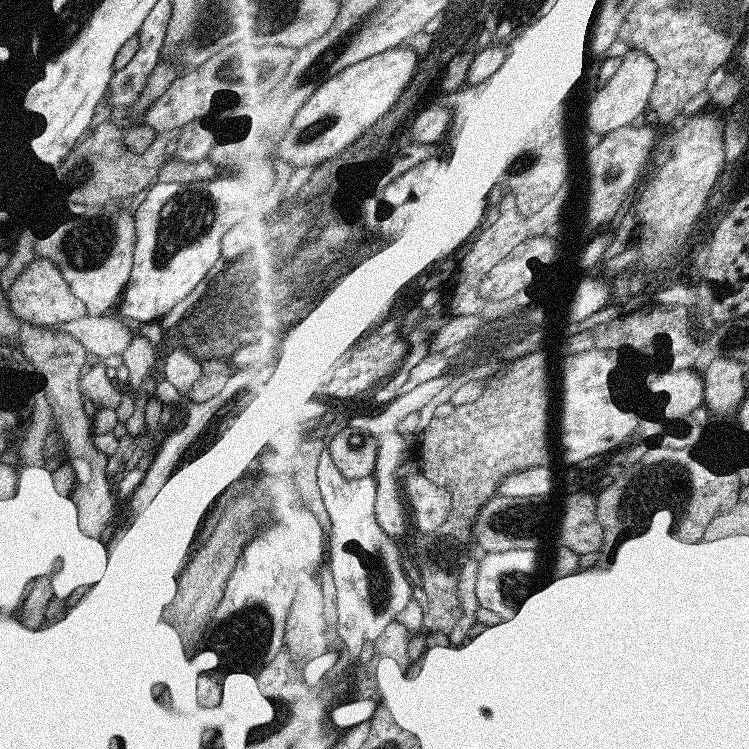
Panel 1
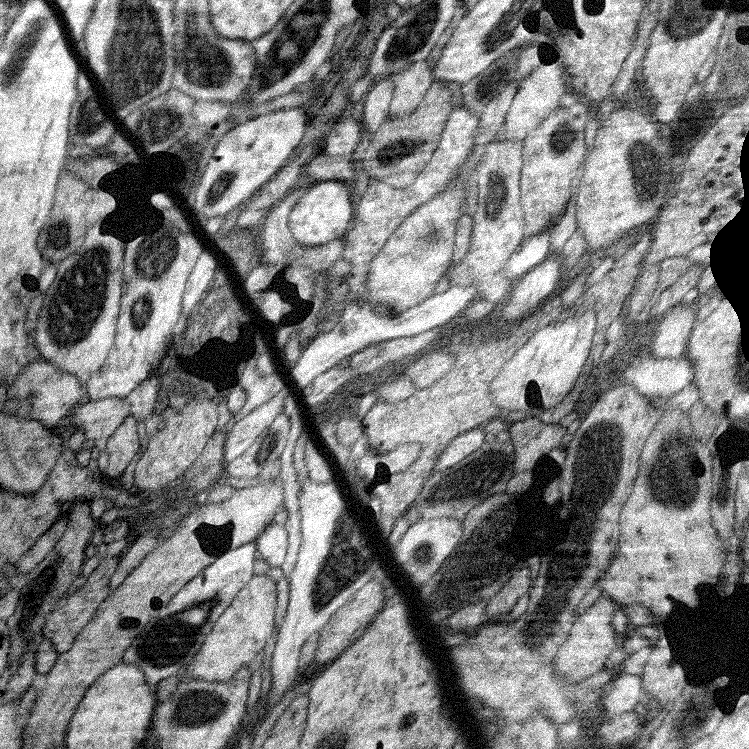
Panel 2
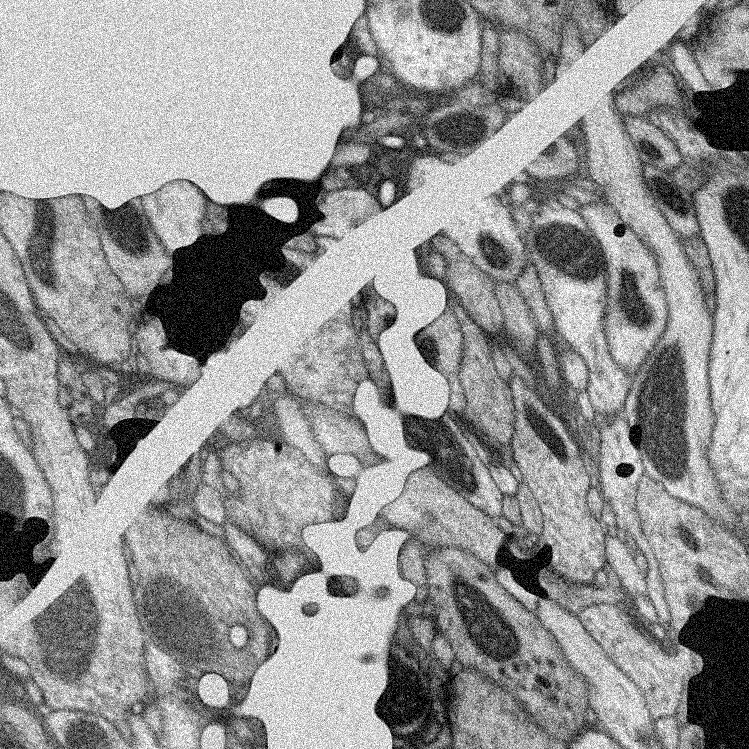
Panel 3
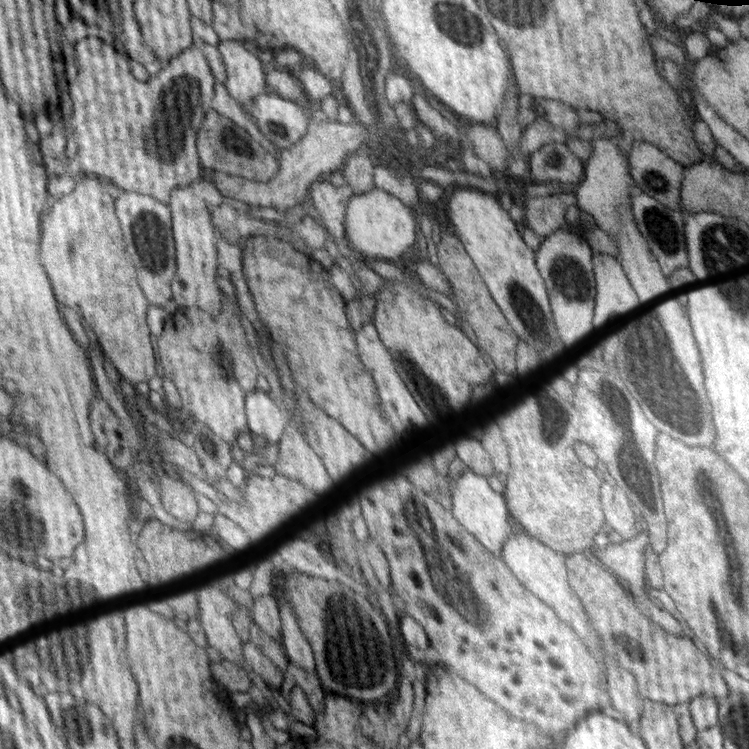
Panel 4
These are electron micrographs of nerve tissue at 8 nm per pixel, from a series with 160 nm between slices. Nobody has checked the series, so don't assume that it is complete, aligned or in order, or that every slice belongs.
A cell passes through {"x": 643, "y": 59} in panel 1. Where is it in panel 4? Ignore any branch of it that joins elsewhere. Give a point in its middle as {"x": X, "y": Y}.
{"x": 194, "y": 230}

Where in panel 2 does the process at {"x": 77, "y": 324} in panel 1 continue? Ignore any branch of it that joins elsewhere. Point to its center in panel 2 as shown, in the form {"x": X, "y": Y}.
{"x": 101, "y": 420}

